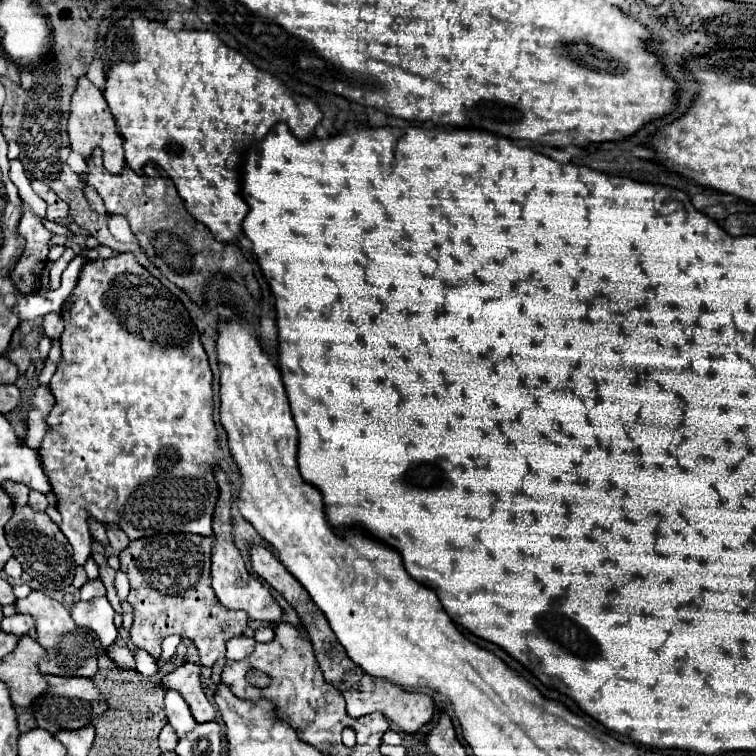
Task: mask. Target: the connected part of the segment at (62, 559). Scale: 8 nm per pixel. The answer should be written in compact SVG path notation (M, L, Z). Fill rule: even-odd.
M16 506L12 518L8 520L6 528L8 546L14 552L14 558L22 564L24 572L42 584L46 590L66 592L74 580L74 560L72 560L72 546L60 532L60 528L46 516L46 512L36 512L30 506Z

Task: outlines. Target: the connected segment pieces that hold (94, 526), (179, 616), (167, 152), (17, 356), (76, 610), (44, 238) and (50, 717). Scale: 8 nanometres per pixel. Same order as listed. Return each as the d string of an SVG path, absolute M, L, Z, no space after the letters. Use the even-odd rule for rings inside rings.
M90 520L90 532L92 532L92 538L96 540L96 542L100 542L104 548L108 546L108 538L106 538L106 528L100 524L100 522L96 522L96 520Z
M170 534L170 548L166 538L152 536L130 542L122 558L122 572L130 580L128 602L134 608L132 644L144 648L152 658L160 658L162 640L168 634L190 638L200 650L200 662L212 666L224 658L226 642L234 636L242 636L248 626L248 616L242 610L228 610L212 592L210 584L210 550L214 536L198 534ZM164 612L164 622L162 622ZM160 618L160 628L156 626Z
M132 12L132 14L126 14L122 16L118 22L114 22L108 30L108 34L104 36L104 58L106 62L110 62L108 66L108 72L106 72L106 86L104 86L104 100L108 102L110 106L110 112L116 120L116 126L118 126L118 132L124 140L124 158L126 158L126 164L134 170L134 172L142 172L142 168L148 164L148 162L154 162L158 164L166 174L168 178L174 182L180 198L184 200L184 206L188 208L188 214L192 214L198 222L202 222L204 226L210 228L210 232L214 235L216 240L220 242L232 242L236 240L236 236L242 234L242 220L248 212L248 206L240 194L240 162L242 162L242 156L244 156L244 150L248 146L252 146L256 140L264 138L264 134L276 124L276 122L286 122L292 130L292 134L300 140L304 138L312 138L314 136L314 128L316 124L322 120L322 112L320 108L304 98L304 96L298 96L294 94L289 88L284 86L278 78L274 78L272 74L264 72L264 70L258 70L248 58L244 58L240 52L228 48L214 32L202 32L202 30L168 30L162 22L156 22L156 20L148 20L146 16L142 16L140 12ZM264 124L264 134L260 134L260 126Z
M14 348L14 350L10 350L8 352L8 358L18 366L18 372L20 374L24 374L26 372L26 368L28 368L28 364L30 364L30 354L26 352L26 348Z
M106 596L94 598L90 602L82 602L82 600L74 602L74 606L70 610L70 616L76 622L76 626L92 630L104 648L108 648L116 640L116 634L118 634L114 622L112 622L114 614L116 612L110 606L110 602L106 600Z
M24 210L18 234L26 240L26 244L22 256L16 262L16 268L12 270L12 280L20 294L30 294L40 290L40 276L48 262L48 242L52 232L44 228L42 220L32 210Z
M46 676L48 690L44 696L38 696L30 712L36 718L38 728L48 730L50 734L56 734L58 730L76 730L82 726L88 726L88 720L98 718L106 712L108 704L104 702L104 696L100 696L98 688L90 678L60 678L60 676Z

